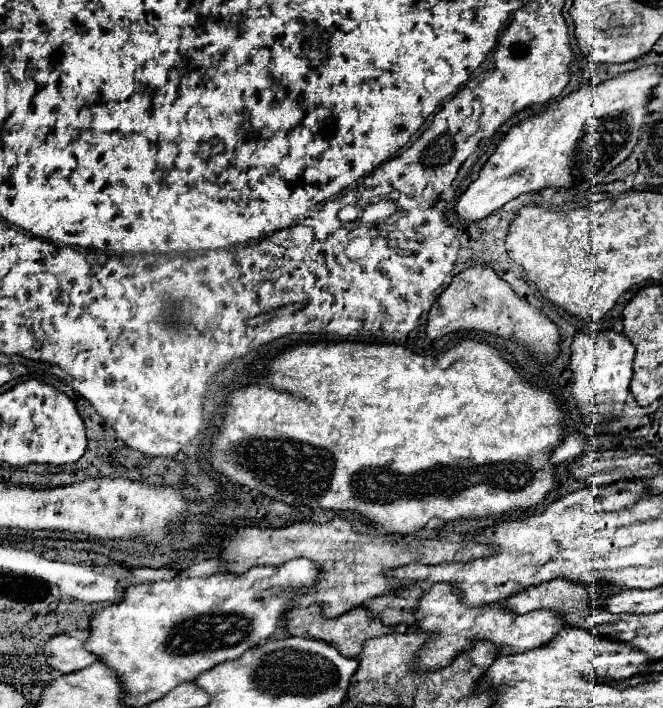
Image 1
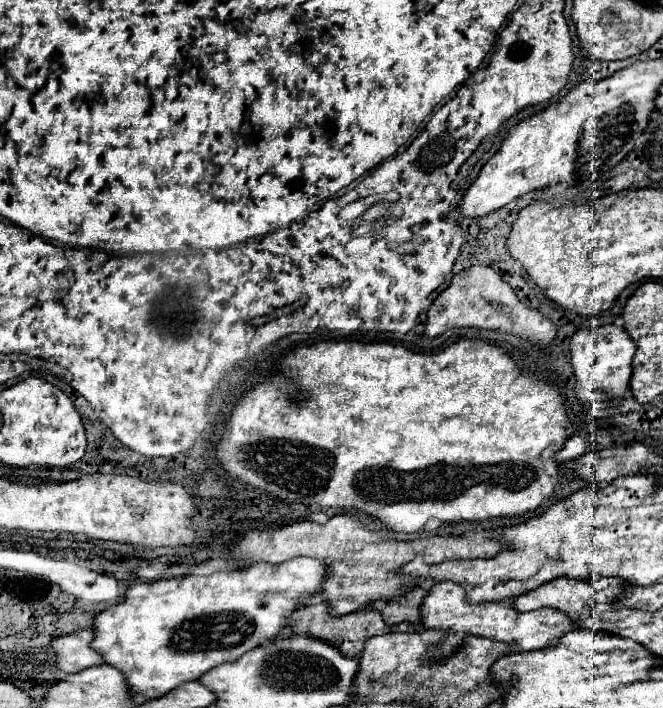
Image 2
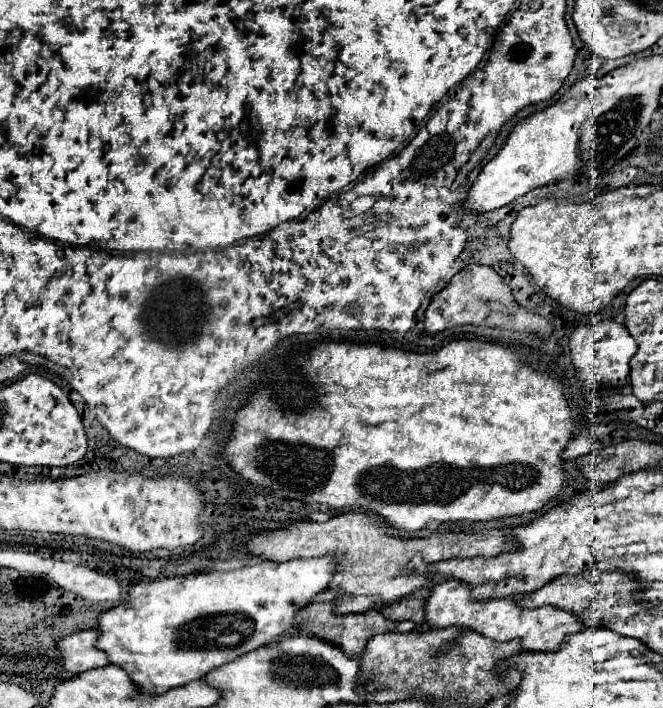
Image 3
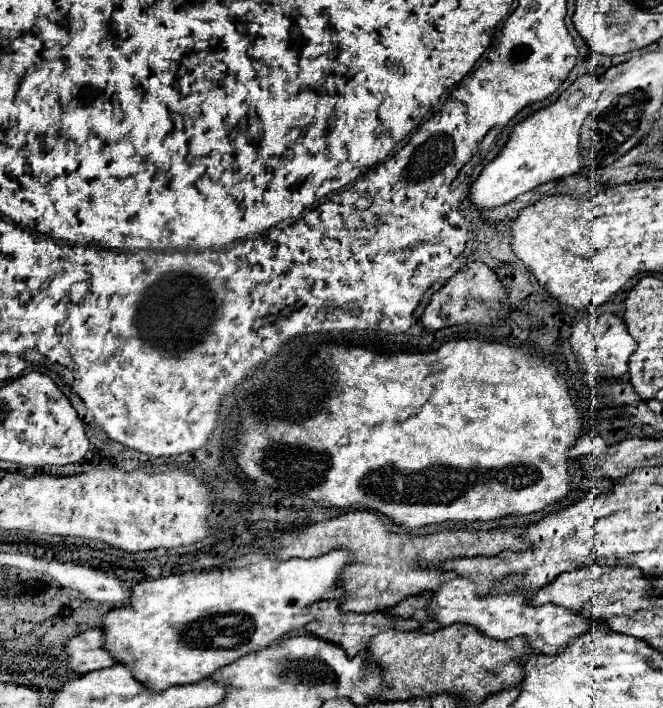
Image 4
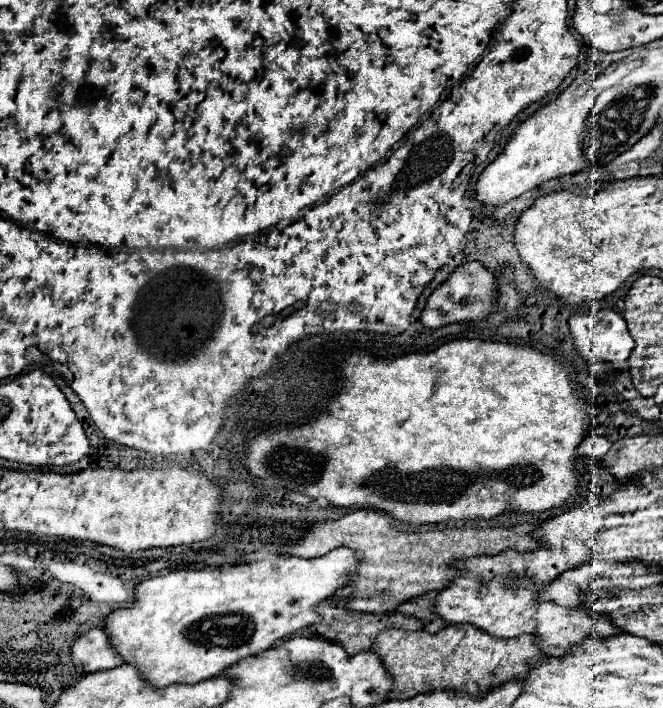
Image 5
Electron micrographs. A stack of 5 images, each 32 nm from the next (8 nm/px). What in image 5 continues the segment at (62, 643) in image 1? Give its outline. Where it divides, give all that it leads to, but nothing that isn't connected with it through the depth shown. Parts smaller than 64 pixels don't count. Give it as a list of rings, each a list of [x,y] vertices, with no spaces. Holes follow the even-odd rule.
[[[102,628],[88,630],[86,634],[78,636],[72,646],[72,662],[80,672],[98,672],[120,666],[124,660],[110,648],[108,636]]]

